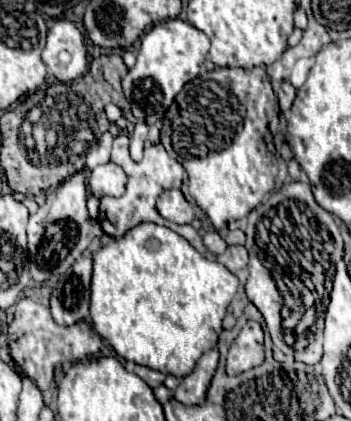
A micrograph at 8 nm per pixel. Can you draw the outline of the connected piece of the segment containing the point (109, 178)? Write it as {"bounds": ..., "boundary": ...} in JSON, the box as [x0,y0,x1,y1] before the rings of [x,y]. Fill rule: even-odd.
{"bounds":[89,162,127,198],"boundary":[[[113,162],[97,166],[91,172],[91,178],[89,178],[89,188],[91,188],[91,194],[95,198],[123,196],[125,194],[125,184],[127,184],[125,172]]]}

